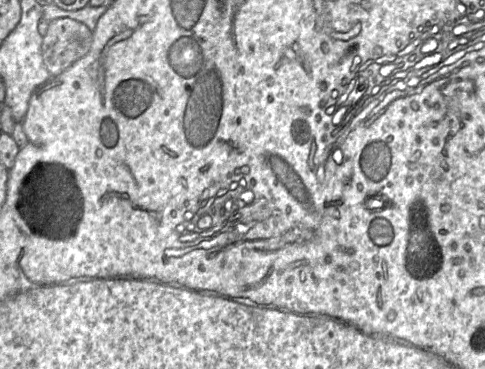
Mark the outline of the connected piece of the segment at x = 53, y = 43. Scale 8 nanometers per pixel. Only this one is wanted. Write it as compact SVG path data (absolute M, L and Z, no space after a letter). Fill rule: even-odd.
M68 17L50 21L42 42L42 57L45 67L52 76L61 74L89 52L92 41L93 31L82 22Z

